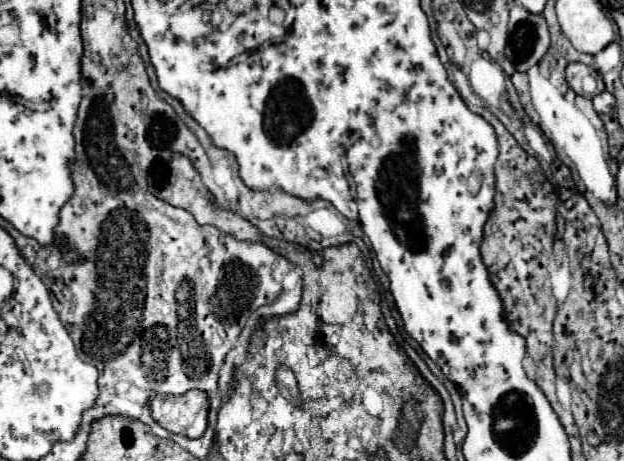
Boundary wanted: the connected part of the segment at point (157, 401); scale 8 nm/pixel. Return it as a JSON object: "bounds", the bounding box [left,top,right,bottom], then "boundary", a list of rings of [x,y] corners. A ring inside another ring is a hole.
{"bounds":[149,389,209,437],"boundary":[[[193,389],[183,395],[155,395],[149,401],[151,417],[171,433],[201,437],[207,429],[209,397]]]}

